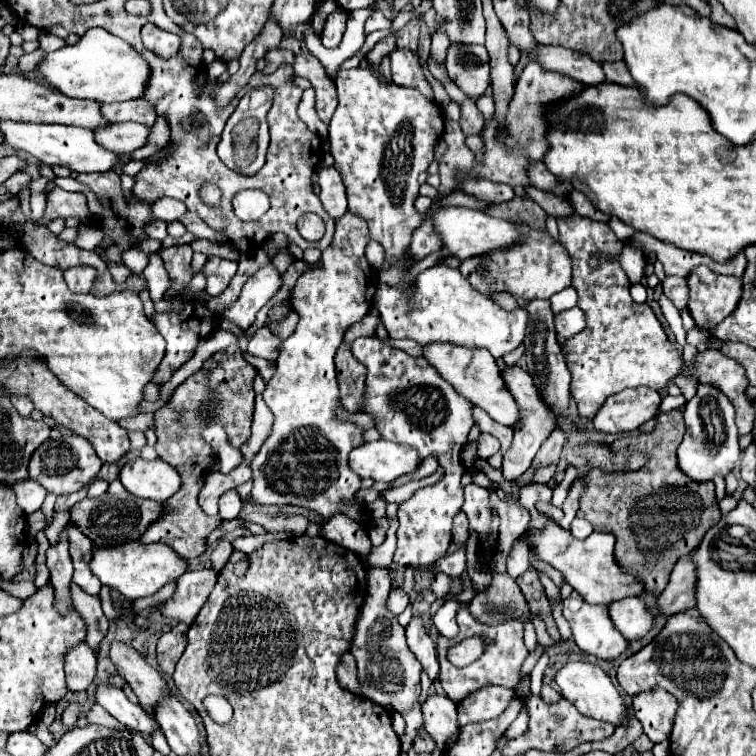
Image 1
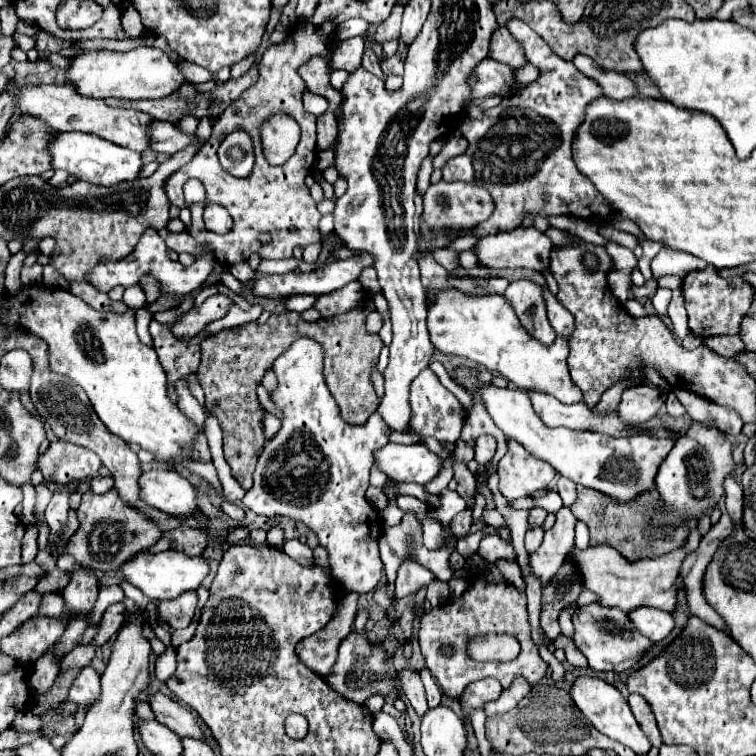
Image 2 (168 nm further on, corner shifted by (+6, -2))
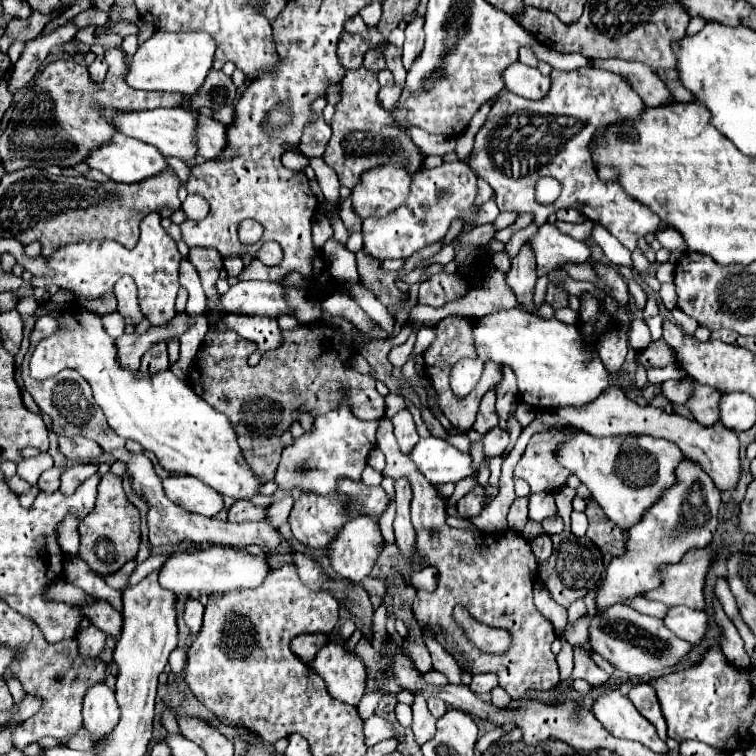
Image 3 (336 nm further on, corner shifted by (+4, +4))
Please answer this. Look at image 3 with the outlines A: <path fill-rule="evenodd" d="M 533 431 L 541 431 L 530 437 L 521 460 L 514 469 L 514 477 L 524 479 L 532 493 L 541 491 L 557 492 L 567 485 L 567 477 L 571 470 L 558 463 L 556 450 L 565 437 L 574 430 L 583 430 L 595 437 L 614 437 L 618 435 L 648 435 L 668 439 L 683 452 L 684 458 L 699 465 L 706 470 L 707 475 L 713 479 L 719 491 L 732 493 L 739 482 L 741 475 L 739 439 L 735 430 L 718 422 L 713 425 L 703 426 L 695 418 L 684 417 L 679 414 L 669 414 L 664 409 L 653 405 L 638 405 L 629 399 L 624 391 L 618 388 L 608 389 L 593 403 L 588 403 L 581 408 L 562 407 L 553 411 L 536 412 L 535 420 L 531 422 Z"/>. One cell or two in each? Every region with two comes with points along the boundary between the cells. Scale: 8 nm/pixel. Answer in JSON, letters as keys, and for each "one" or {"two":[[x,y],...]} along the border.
{"A":{"two":[[574,429],[570,425],[564,425],[557,426],[552,430],[541,431]]}}

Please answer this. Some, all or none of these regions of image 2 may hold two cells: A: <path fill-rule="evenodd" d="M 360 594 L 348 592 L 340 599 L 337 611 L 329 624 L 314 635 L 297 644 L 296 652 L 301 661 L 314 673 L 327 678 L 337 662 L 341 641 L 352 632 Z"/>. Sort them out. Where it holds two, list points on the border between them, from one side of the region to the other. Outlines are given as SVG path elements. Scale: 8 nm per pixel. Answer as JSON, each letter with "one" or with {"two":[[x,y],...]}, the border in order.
{"A":"one"}

